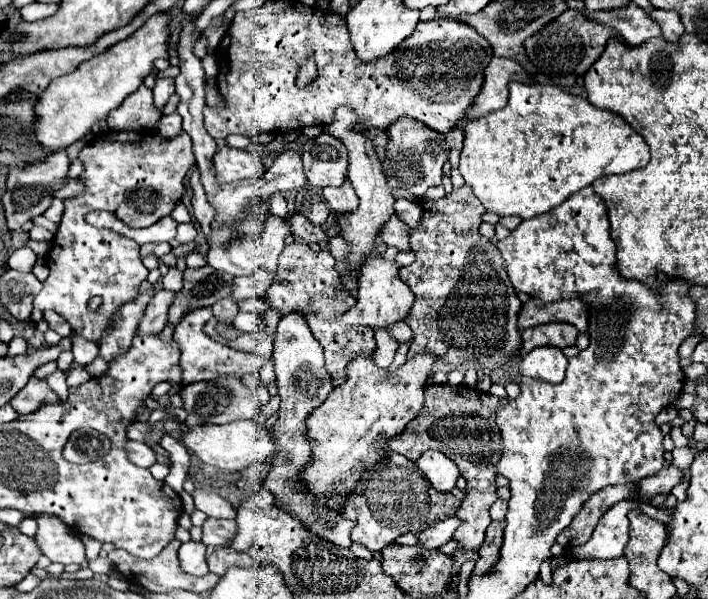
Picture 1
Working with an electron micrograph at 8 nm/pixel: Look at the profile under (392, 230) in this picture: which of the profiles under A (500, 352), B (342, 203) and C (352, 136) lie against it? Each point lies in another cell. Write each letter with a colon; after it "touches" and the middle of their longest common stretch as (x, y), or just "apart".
A: touches (407, 238)
B: apart
C: touches (385, 222)

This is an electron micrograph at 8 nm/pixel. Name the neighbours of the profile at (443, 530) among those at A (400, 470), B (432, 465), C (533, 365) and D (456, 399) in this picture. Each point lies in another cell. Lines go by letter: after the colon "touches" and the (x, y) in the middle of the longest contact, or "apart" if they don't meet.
A: touches (435, 523)
B: apart
C: apart
D: touches (457, 526)

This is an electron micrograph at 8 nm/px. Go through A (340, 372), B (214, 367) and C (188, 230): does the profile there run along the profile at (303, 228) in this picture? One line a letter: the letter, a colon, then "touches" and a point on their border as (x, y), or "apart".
A: touches (303, 241)
B: apart
C: apart

